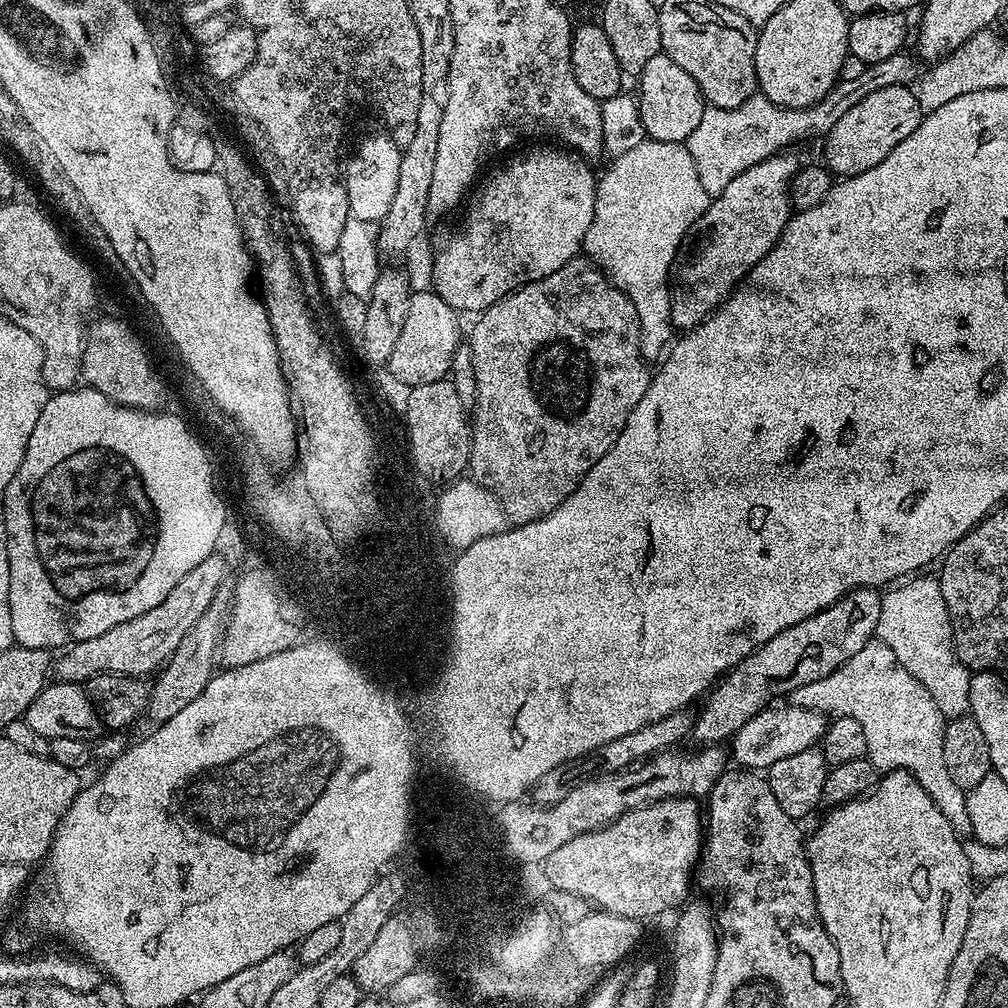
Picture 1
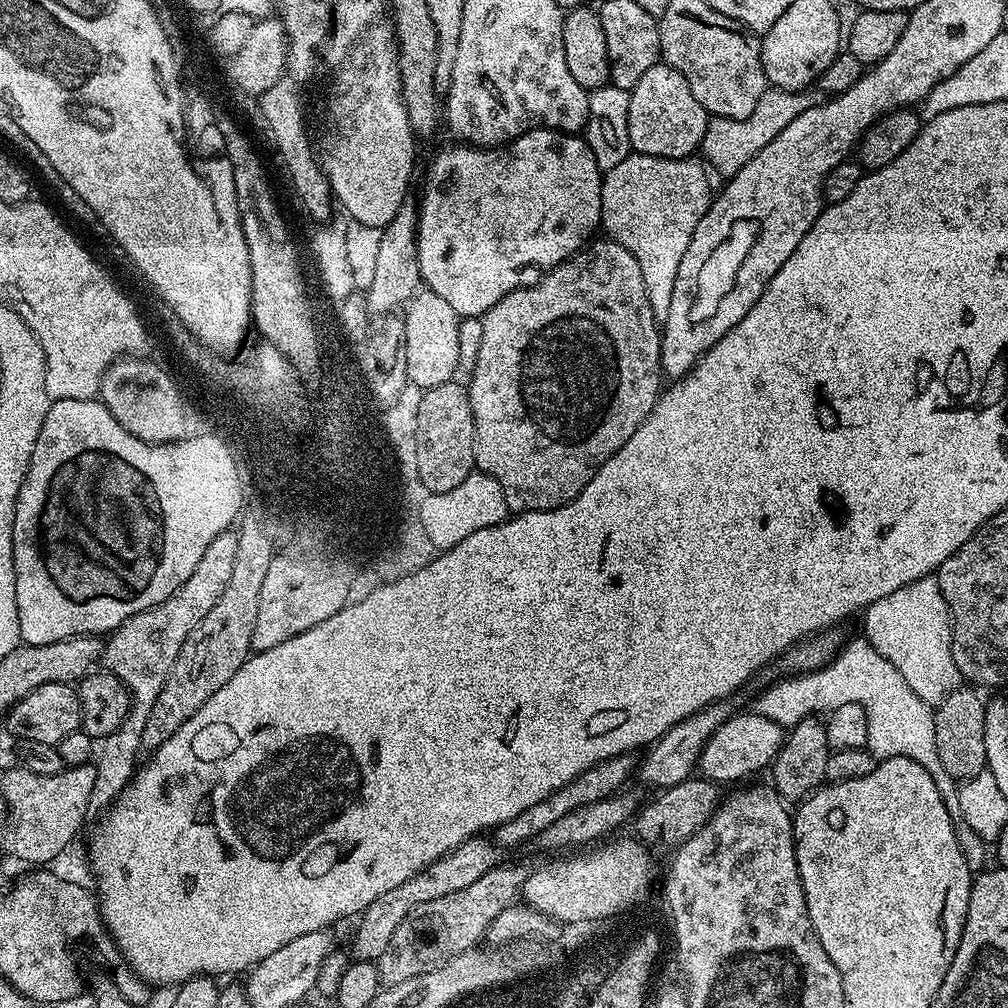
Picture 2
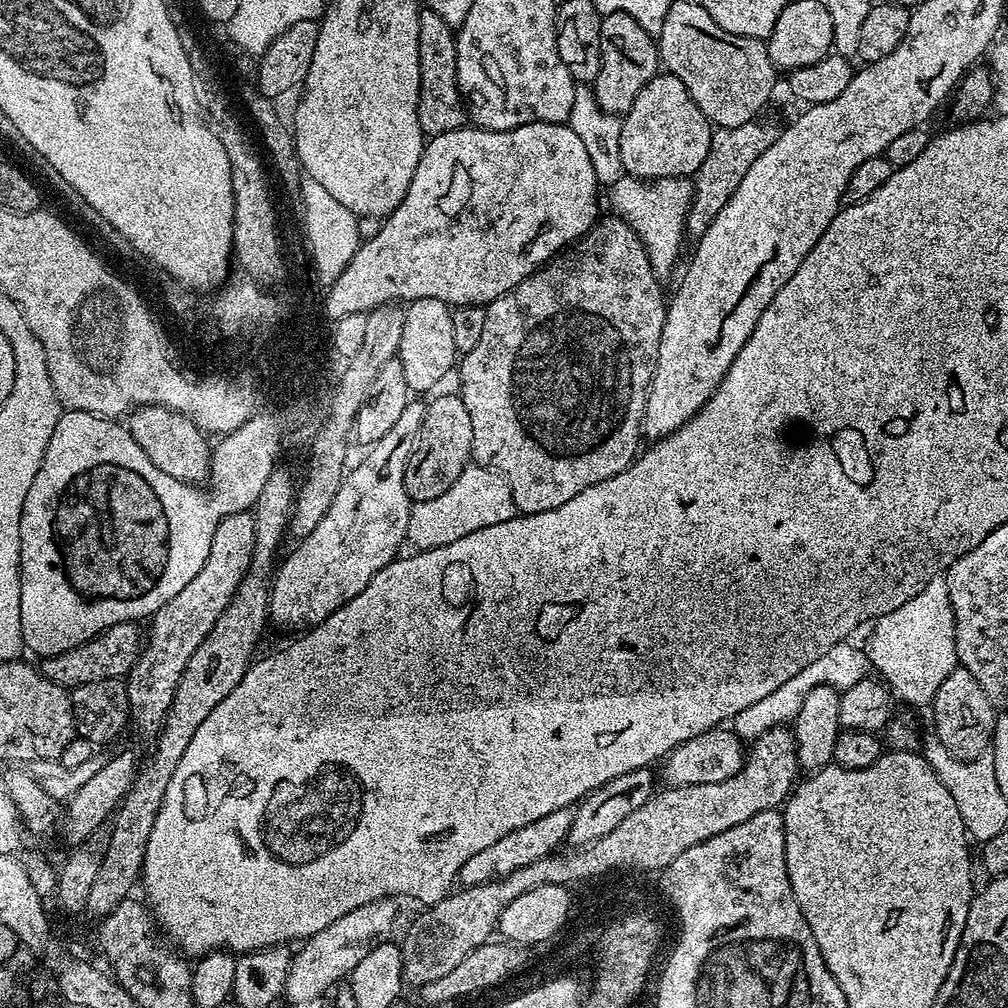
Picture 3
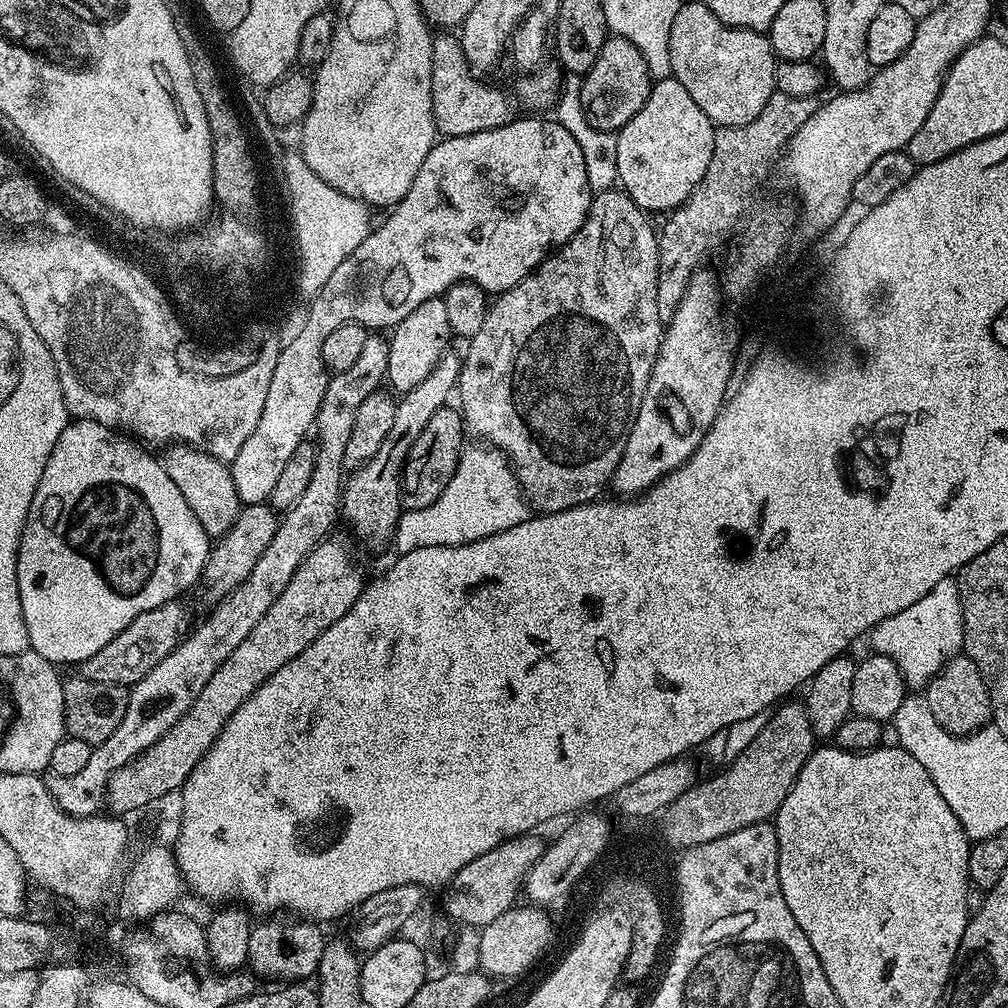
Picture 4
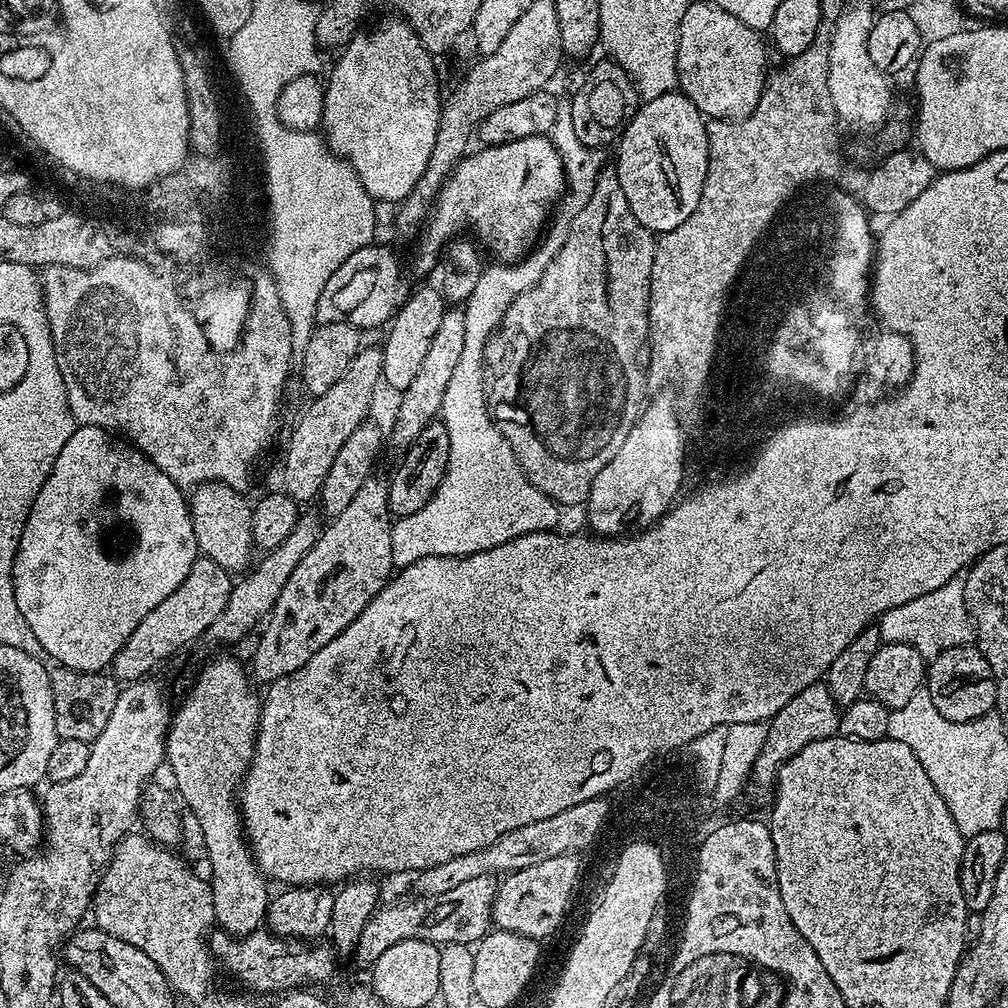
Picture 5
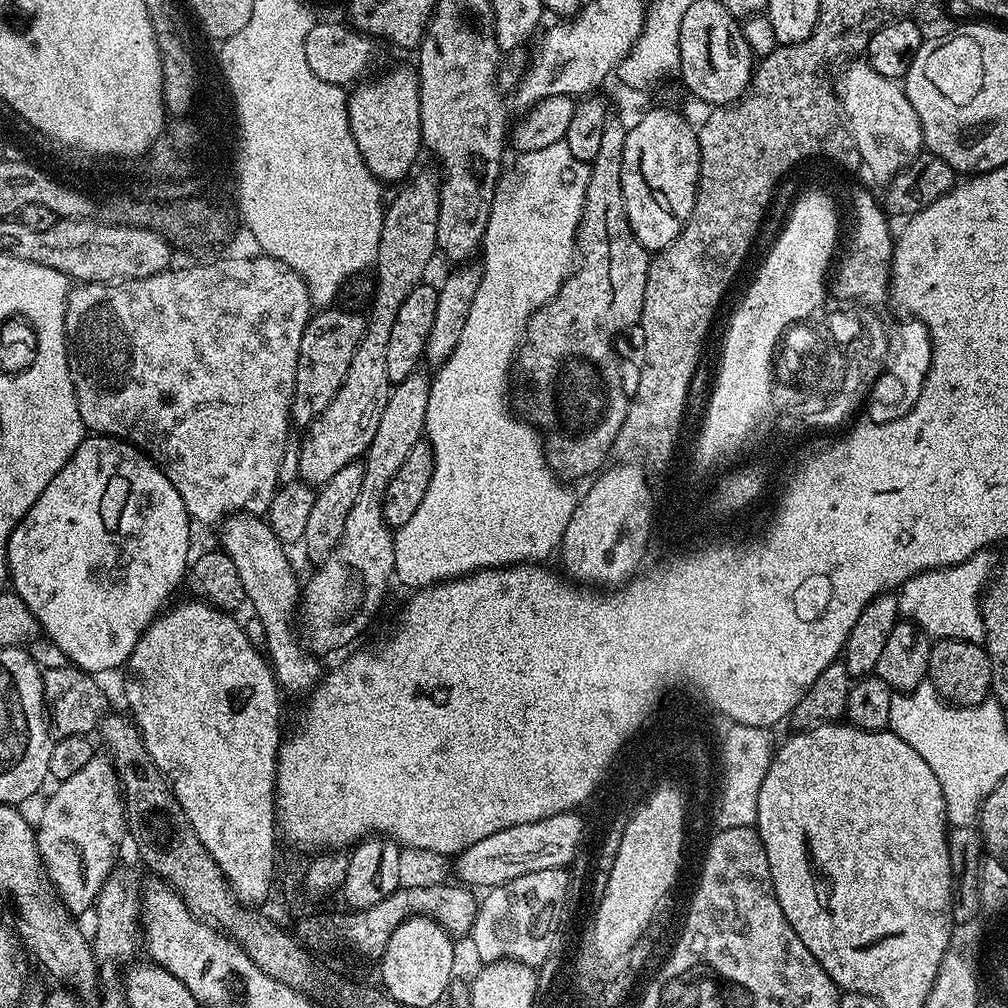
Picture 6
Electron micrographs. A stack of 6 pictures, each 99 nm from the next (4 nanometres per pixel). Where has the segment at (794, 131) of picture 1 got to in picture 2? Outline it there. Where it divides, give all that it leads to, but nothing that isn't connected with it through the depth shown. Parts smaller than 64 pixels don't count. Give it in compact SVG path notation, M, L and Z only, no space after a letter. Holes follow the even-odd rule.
M769 86L765 88L762 98L758 98L758 106L754 106L754 114L741 120L727 120L721 116L709 119L702 145L702 153L704 152L705 156L703 159L707 167L713 173L721 172L721 177L724 178L742 170L742 166L746 166L746 162L750 162L750 158L754 158L754 154L758 154L762 146L774 142L774 138L778 138L778 134L782 134L782 130L786 130L786 126L790 126L790 122L794 122L798 114L825 102L825 94L816 91L791 92Z

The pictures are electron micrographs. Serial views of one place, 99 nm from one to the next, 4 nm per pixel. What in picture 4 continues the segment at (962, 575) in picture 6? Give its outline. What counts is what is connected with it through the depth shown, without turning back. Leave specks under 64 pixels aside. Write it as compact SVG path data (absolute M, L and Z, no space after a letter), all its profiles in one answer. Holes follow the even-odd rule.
M952 578L938 582L938 586L934 586L930 594L918 598L914 606L906 606L906 610L898 610L898 614L878 622L870 633L870 639L871 651L893 660L898 670L902 670L902 678L909 689L927 689L928 683L940 673L942 666L961 655L964 647L959 583Z

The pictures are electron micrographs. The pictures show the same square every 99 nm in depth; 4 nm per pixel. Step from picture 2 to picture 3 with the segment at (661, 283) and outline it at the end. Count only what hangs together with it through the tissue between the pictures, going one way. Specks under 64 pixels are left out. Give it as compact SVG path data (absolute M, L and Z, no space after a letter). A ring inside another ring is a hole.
M627 174L611 185L612 204L616 207L613 208L615 215L628 223L638 234L650 258L650 266L661 278L667 277L667 272L675 266L676 259L680 256L680 247L683 246L684 240L686 241L693 187L693 181L683 176L640 180Z

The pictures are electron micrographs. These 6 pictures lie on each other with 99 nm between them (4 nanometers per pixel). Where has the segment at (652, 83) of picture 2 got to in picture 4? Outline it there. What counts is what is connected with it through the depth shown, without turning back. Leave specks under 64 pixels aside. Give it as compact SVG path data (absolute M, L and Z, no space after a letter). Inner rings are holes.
M671 74L665 76L665 80L657 79L653 83L642 110L638 110L638 114L634 114L634 118L630 118L630 122L626 122L626 126L622 126L619 132L615 133L619 187L627 192L639 208L649 214L655 212L668 214L679 204L686 203L690 194L702 182L710 166L710 154L714 154L714 138L717 130L717 125L713 124L710 118L706 118L706 114L702 114L698 102L690 98L686 86L682 86L682 82L678 82Z

